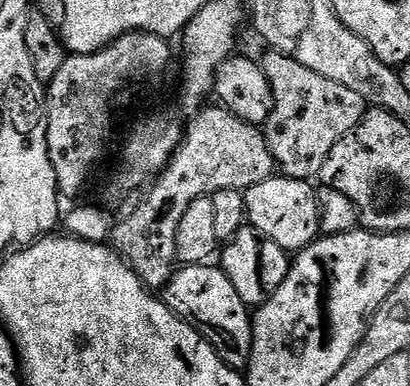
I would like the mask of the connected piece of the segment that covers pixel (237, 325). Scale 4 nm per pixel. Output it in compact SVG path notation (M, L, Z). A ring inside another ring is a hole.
M212 263L186 264L178 267L163 292L170 308L182 320L193 325L205 340L217 351L222 362L230 368L245 370L249 367L253 345L251 309L239 298L239 290L227 278L220 267Z

